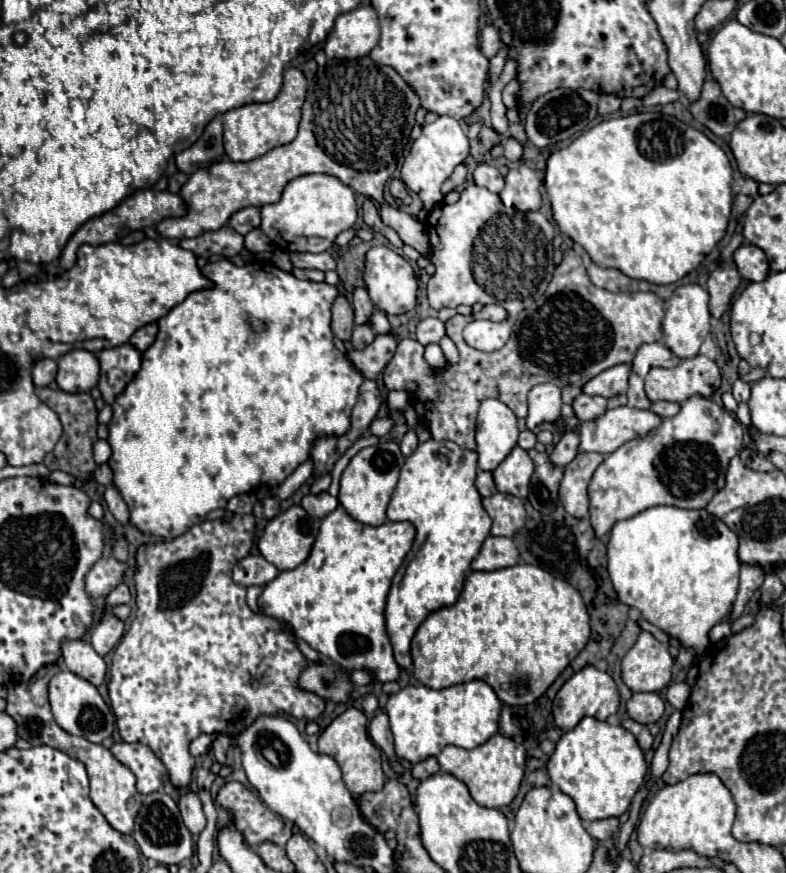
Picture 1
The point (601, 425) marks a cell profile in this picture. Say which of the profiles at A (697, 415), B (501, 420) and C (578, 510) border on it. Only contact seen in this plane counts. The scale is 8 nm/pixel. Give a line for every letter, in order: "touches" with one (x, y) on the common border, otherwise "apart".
A: touches (634, 437)
B: apart
C: touches (592, 452)

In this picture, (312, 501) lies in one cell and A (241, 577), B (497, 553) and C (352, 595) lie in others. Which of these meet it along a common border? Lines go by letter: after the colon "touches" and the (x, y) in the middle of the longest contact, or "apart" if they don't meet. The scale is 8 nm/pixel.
A: apart
B: apart
C: touches (330, 512)

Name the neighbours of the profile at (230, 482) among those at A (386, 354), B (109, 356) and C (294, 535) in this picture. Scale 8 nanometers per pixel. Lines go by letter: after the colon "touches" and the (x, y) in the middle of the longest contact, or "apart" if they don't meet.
A: touches (355, 366)
B: touches (130, 380)
C: apart

